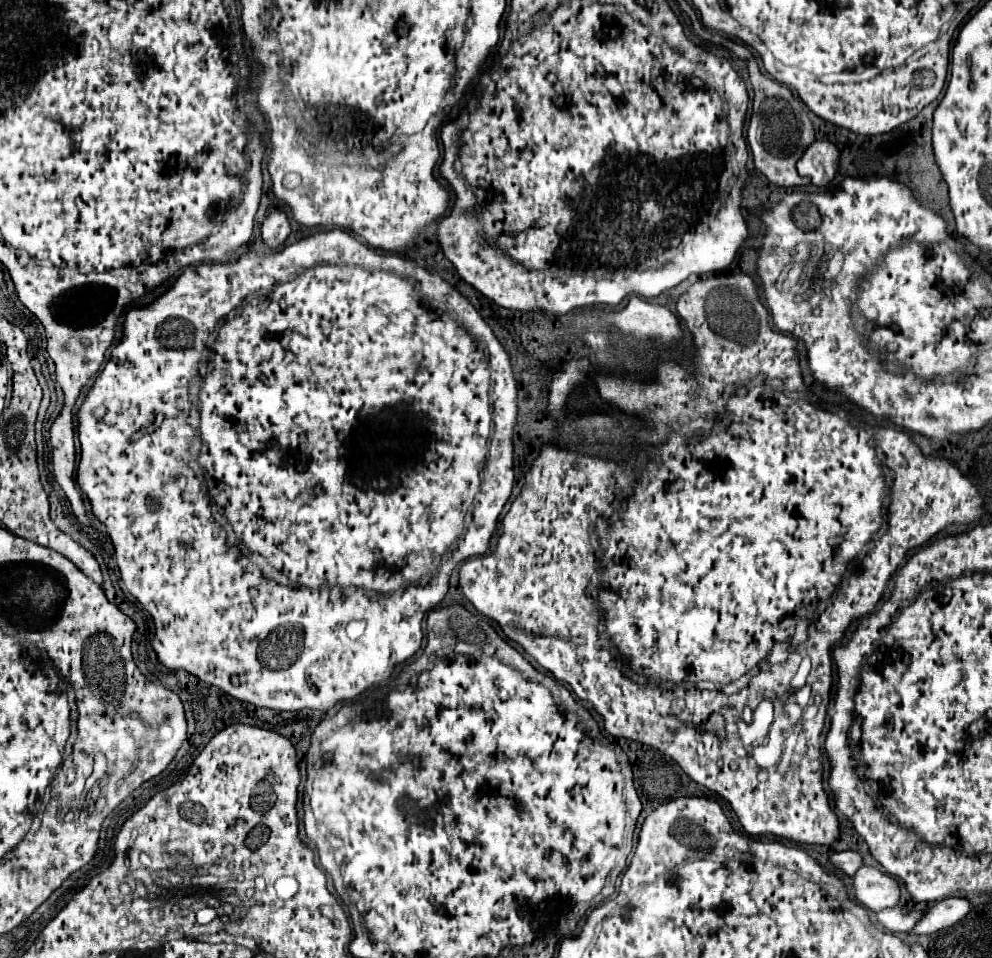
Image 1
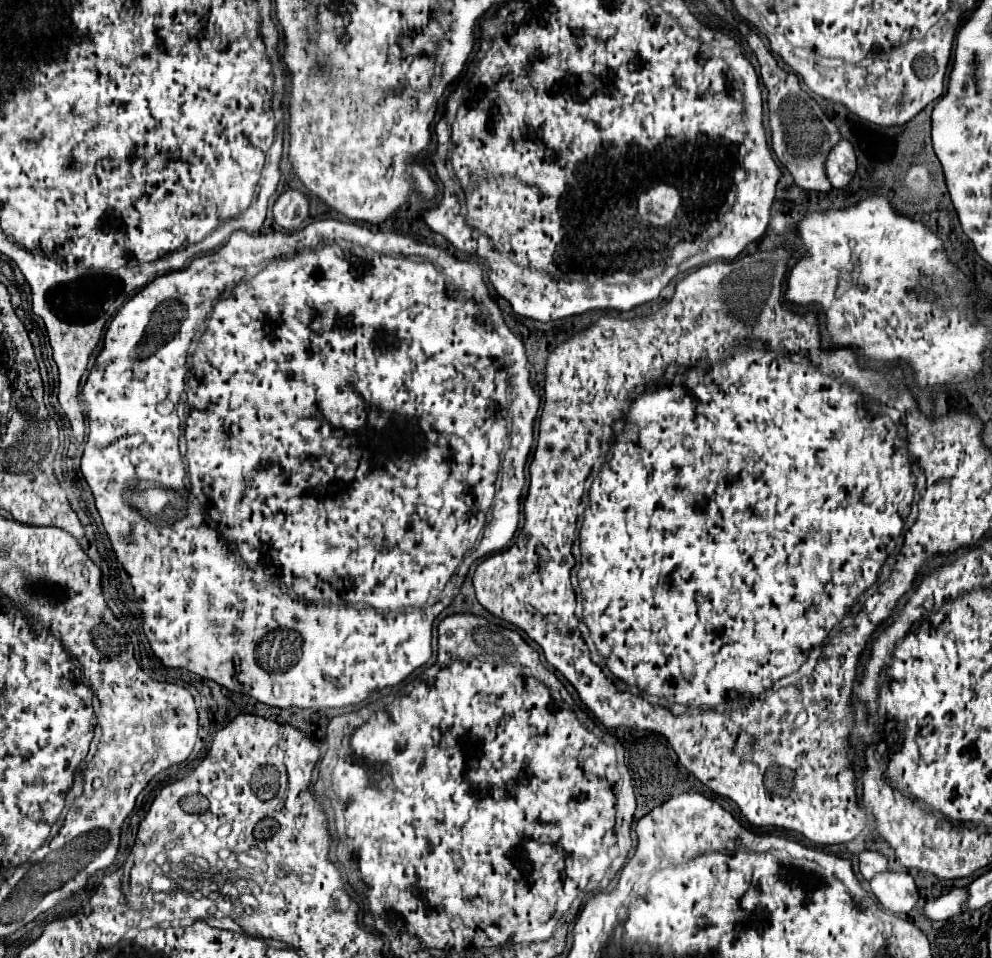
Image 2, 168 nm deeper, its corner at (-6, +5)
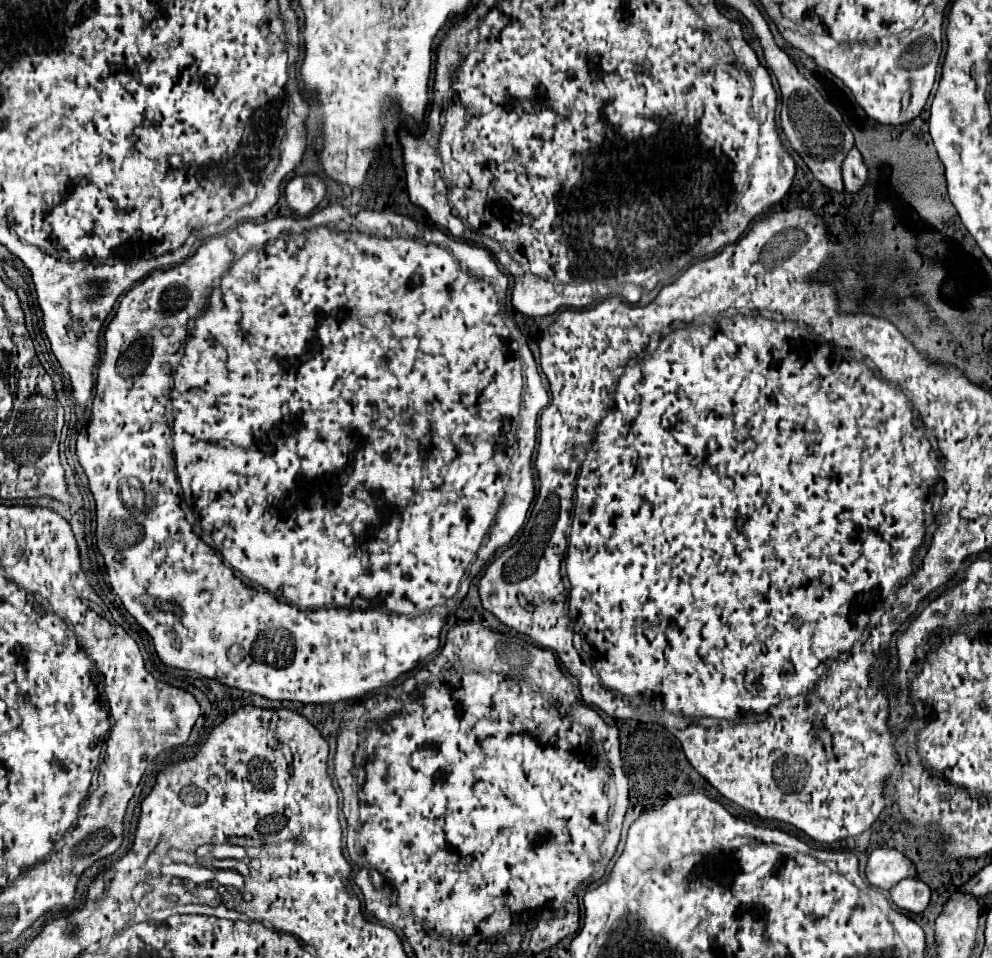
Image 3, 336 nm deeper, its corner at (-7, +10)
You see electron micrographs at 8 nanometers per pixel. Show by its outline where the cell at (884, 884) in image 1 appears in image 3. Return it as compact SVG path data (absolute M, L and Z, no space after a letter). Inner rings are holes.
M917 878L901 880L895 888L891 888L889 894L891 894L891 900L901 910L913 912L913 914L921 914L929 906L929 898L931 898L929 886Z

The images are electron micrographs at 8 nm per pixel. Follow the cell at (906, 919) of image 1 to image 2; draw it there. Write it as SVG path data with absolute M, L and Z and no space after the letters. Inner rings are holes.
M952 889L946 895L940 895L938 899L932 899L922 909L922 915L926 915L930 921L946 921L960 913L960 907L964 905L966 891L964 889Z

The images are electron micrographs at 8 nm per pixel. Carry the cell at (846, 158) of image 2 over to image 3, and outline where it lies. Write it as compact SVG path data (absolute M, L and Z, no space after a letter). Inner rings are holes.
M853 148L847 154L845 162L843 162L843 182L845 182L845 190L847 192L859 192L865 186L867 178L869 178L869 170L867 170L867 166L863 162L863 156L859 154L857 148Z

